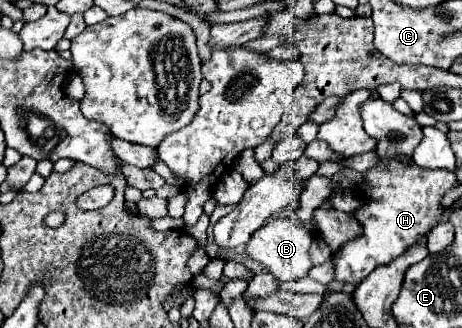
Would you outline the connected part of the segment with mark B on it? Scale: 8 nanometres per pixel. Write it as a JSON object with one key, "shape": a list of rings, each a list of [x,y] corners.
{"shape":[[[273,218],[269,224],[265,224],[253,232],[251,240],[247,242],[245,254],[251,256],[253,260],[261,262],[279,280],[299,280],[303,276],[307,276],[309,268],[313,266],[309,260],[311,240],[313,240],[313,236],[303,226],[297,226],[287,218]]]}

